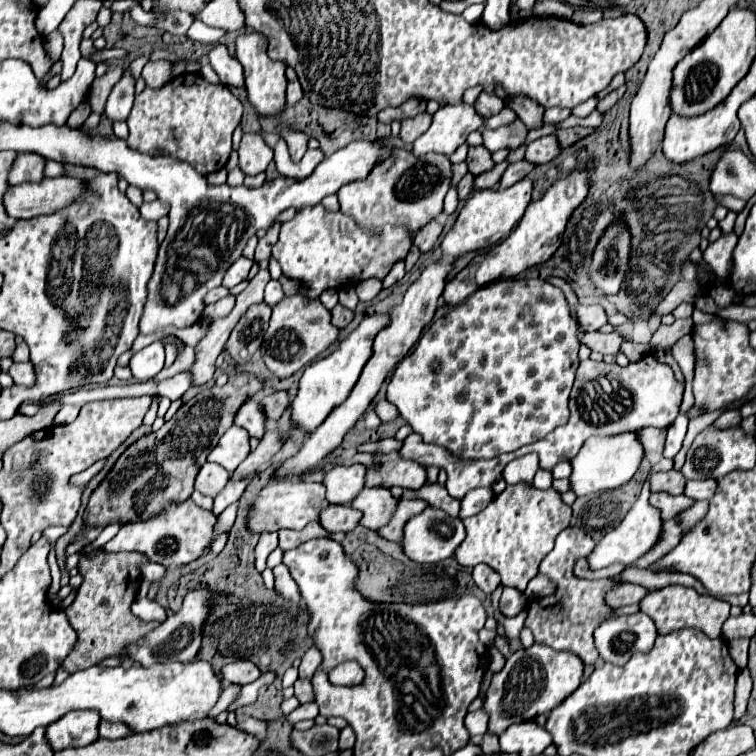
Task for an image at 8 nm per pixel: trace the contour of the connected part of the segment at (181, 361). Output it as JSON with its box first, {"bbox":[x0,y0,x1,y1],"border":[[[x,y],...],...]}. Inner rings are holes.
{"bbox":[155,346,195,381],"border":[[[186,346],[185,355],[177,357],[177,359],[175,359],[175,363],[173,363],[171,367],[165,367],[165,369],[155,377],[155,381],[163,381],[163,379],[169,379],[169,377],[173,377],[173,375],[177,375],[177,373],[187,371],[193,367],[194,361],[195,347]]]}

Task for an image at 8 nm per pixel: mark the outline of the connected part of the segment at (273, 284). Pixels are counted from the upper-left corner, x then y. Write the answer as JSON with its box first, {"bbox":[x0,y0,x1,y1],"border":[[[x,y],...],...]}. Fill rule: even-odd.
{"bbox":[265,281,283,305],"border":[[[269,281],[267,283],[267,287],[265,287],[265,303],[267,305],[277,305],[279,301],[283,299],[283,287],[281,287],[281,283],[279,281]]]}

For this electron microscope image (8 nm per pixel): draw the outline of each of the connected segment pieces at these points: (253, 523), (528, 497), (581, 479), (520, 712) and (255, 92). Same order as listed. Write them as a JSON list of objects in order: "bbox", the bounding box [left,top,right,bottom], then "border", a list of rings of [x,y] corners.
[{"bbox":[247,481,329,533],"border":[[[273,481],[265,485],[259,493],[259,499],[253,503],[255,513],[249,515],[247,525],[251,531],[265,533],[265,531],[279,531],[279,529],[303,529],[307,523],[317,521],[321,509],[329,505],[325,497],[325,485],[323,483],[311,483],[311,481]]]},{"bbox":[455,483,571,591],"border":[[[515,483],[495,495],[481,513],[463,519],[463,525],[467,529],[467,537],[455,551],[457,563],[463,567],[487,563],[501,575],[503,585],[525,591],[527,583],[537,575],[541,559],[553,547],[559,531],[571,525],[571,507],[563,503],[561,493],[553,487],[541,491],[529,483]]]},{"bbox":[571,431,645,495],"border":[[[637,431],[621,433],[621,435],[613,435],[613,437],[591,437],[581,447],[581,453],[577,455],[577,459],[571,461],[571,465],[573,465],[571,489],[577,495],[589,495],[595,491],[621,487],[635,475],[643,457],[645,457],[645,449],[643,449],[643,443],[639,441]]]},{"bbox":[483,643,583,735],"border":[[[537,643],[529,649],[519,649],[507,659],[503,671],[493,675],[491,687],[487,689],[483,701],[483,709],[489,715],[487,733],[501,735],[513,723],[523,723],[535,719],[537,715],[549,713],[551,709],[561,705],[561,701],[565,701],[565,697],[569,697],[573,689],[577,689],[581,675],[583,661],[569,651],[553,651]]]},{"bbox":[235,33,287,117],"border":[[[245,33],[237,37],[237,53],[235,57],[245,69],[245,87],[249,95],[249,103],[255,107],[255,111],[263,117],[281,117],[287,99],[287,79],[285,79],[285,63],[273,61],[267,55],[267,37],[261,33]]]}]

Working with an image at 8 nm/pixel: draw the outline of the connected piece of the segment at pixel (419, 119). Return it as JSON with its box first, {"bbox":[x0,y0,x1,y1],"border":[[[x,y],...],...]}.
{"bbox":[399,113,431,145],"border":[[[419,113],[417,117],[401,121],[401,133],[399,133],[401,141],[411,145],[421,133],[425,133],[425,129],[429,129],[429,121],[431,121],[429,113]]]}

